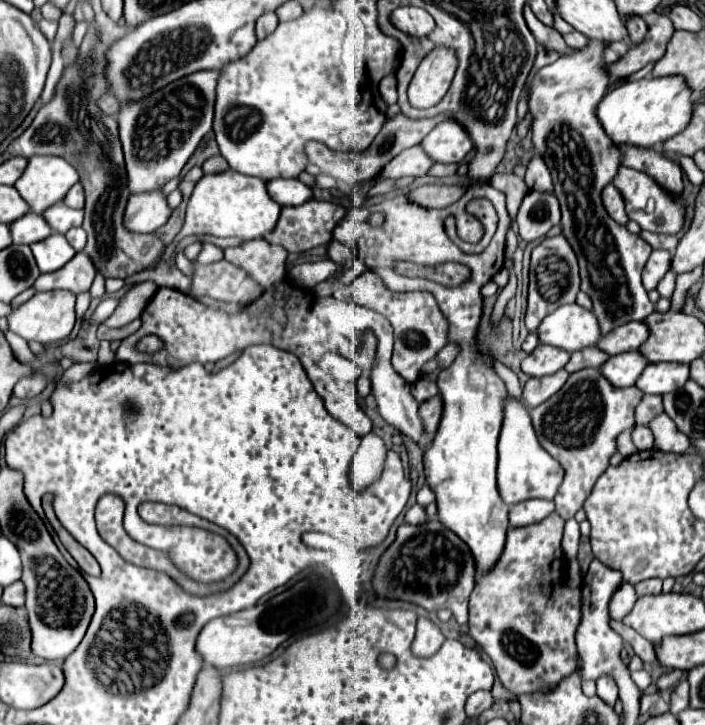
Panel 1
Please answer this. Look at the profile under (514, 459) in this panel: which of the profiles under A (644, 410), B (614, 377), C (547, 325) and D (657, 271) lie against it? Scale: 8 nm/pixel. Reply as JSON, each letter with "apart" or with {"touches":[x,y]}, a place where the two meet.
{"A":"apart","B":"apart","C":"apart","D":"apart"}

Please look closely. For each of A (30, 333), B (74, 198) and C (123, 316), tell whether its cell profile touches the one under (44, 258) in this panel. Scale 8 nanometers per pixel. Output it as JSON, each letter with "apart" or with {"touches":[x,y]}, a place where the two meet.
{"A":"apart","B":"apart","C":"apart"}

